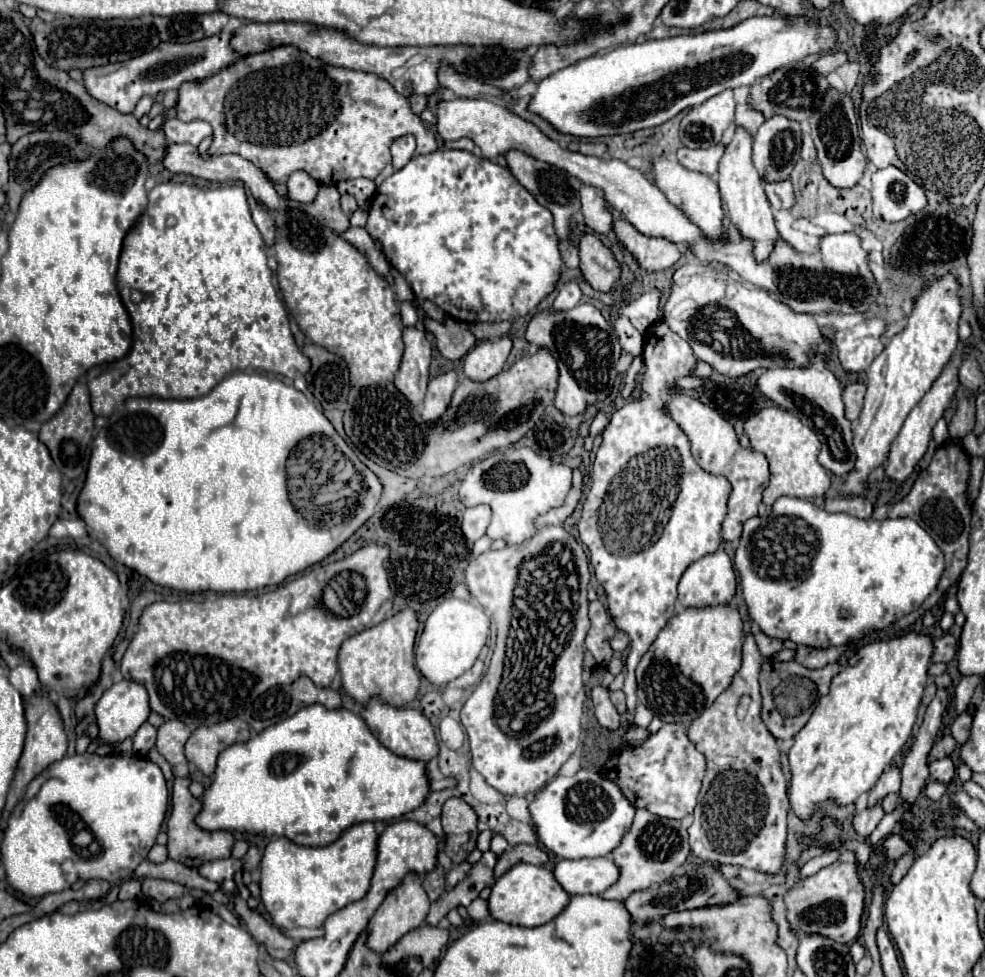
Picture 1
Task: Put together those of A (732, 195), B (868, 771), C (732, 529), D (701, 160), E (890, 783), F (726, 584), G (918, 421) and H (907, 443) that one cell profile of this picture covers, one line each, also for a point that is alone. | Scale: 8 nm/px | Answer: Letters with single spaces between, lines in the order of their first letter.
A
B
C
D
E
F
G H

